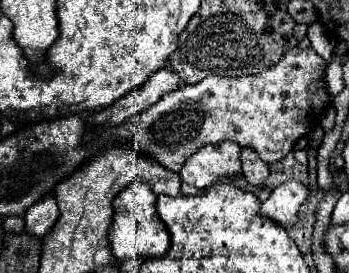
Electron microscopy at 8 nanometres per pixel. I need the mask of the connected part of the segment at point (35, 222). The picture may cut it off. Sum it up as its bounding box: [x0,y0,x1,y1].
[25,195,59,235]

